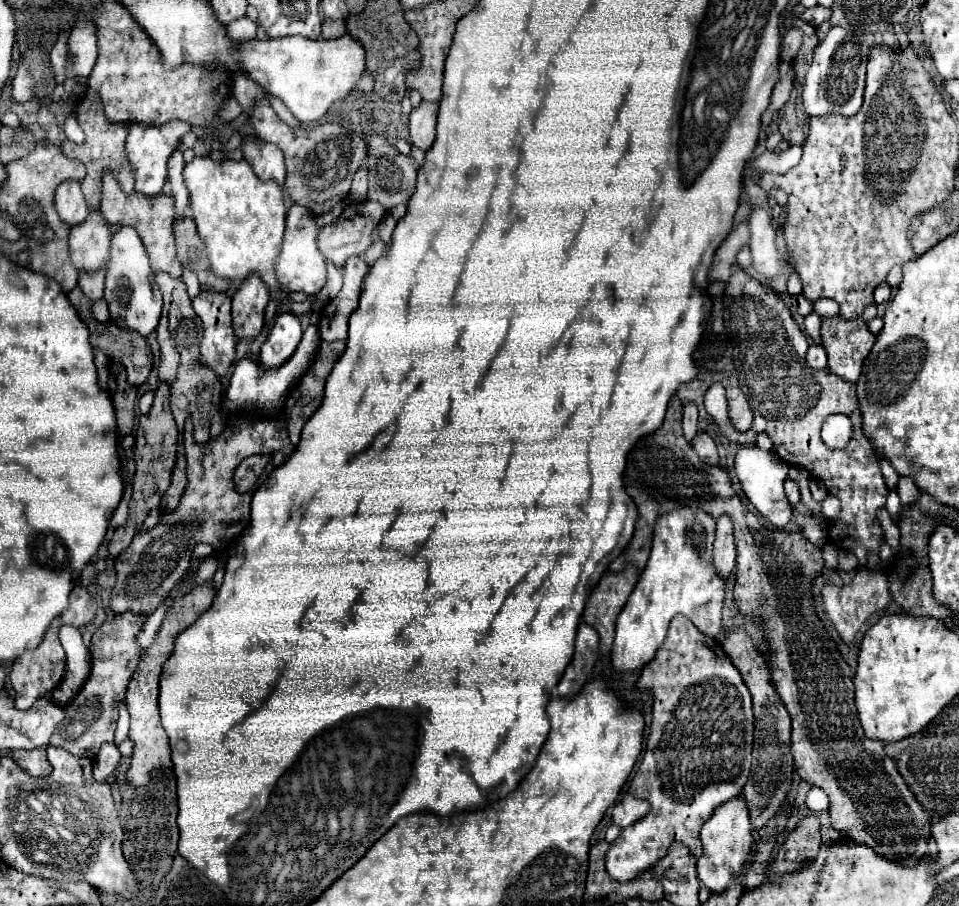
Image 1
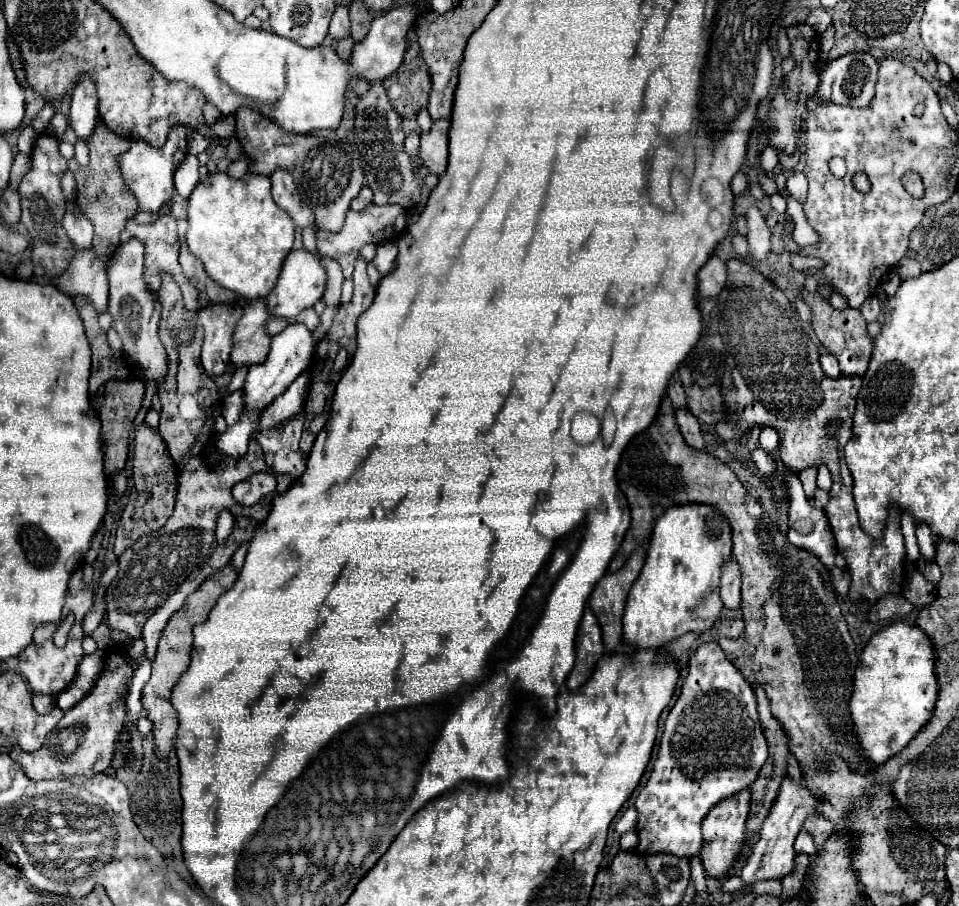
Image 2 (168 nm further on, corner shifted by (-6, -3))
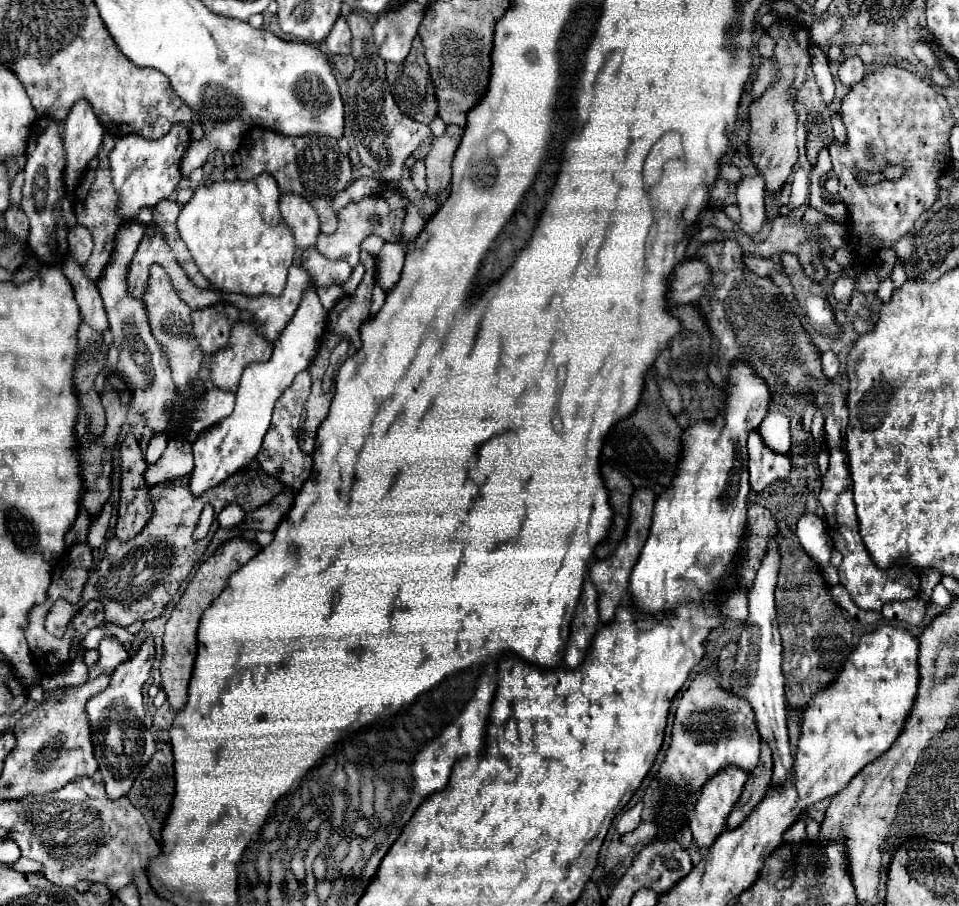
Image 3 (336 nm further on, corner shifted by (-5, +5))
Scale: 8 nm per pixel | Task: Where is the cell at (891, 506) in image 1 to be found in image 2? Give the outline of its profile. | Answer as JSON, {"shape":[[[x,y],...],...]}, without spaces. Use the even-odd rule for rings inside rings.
{"shape":[[[921,556],[918,561],[918,569],[925,576],[927,580],[932,582],[934,585],[938,584],[942,574],[937,563],[931,562],[929,565],[926,565],[926,560]]]}

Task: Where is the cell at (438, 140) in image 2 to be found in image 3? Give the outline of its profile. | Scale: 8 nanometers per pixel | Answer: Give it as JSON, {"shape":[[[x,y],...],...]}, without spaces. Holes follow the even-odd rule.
{"shape":[[[449,126],[447,134],[441,138],[435,138],[433,148],[425,160],[427,166],[427,192],[431,192],[431,198],[441,194],[449,182],[451,182],[451,162],[459,148],[463,130],[459,126]]]}

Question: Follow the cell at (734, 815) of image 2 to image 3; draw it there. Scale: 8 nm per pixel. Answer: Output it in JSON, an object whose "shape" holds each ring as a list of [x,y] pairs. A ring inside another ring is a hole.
{"shape":[[[725,766],[725,770],[719,770],[713,778],[709,778],[703,784],[703,790],[701,790],[699,798],[697,798],[693,810],[687,816],[687,826],[691,828],[693,840],[699,846],[711,846],[715,842],[715,838],[725,830],[727,816],[733,810],[735,802],[739,800],[745,782],[747,782],[747,772],[745,770],[739,770],[737,766]]]}

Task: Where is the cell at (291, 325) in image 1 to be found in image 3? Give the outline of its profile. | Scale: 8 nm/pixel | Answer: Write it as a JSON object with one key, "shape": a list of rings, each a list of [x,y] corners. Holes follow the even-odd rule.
{"shape":[[[311,282],[307,286],[307,290],[303,292],[303,300],[301,300],[295,316],[291,318],[289,326],[283,330],[283,334],[275,342],[271,360],[261,362],[261,364],[249,364],[245,368],[241,382],[239,382],[237,404],[235,404],[233,414],[227,416],[225,420],[217,422],[215,426],[211,426],[209,430],[201,432],[199,438],[195,440],[195,444],[193,444],[195,468],[189,476],[191,494],[199,496],[199,494],[207,492],[209,488],[227,480],[231,474],[249,466],[249,462],[261,450],[263,436],[271,424],[275,400],[281,396],[281,392],[293,382],[293,378],[299,372],[309,368],[311,360],[317,354],[325,328],[327,328],[327,310],[323,308],[323,304],[319,300],[315,282]]]}

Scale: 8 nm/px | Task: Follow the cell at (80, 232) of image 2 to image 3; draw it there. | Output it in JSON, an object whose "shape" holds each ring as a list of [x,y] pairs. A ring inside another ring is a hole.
{"shape":[[[75,226],[73,230],[69,230],[67,240],[69,240],[69,252],[67,252],[69,258],[73,262],[79,262],[79,266],[85,266],[93,250],[93,238],[89,230],[83,226]]]}

